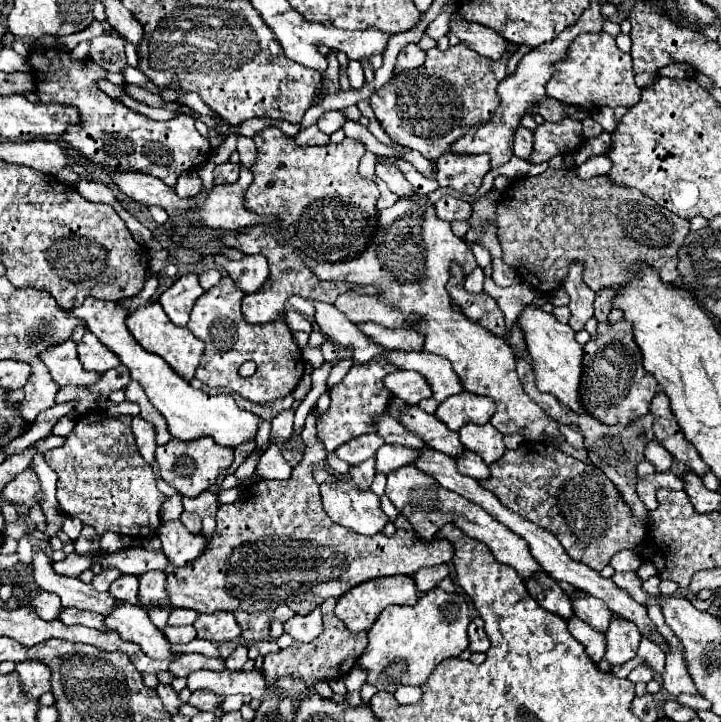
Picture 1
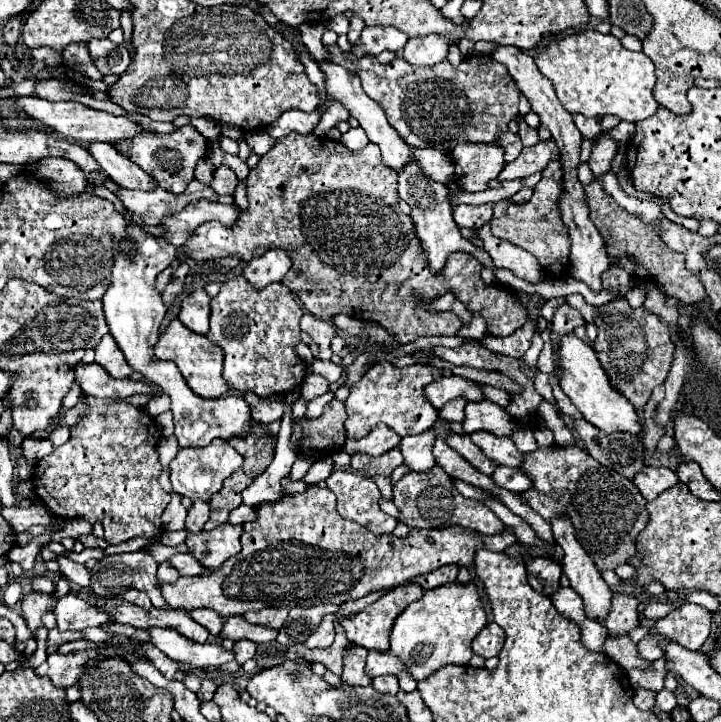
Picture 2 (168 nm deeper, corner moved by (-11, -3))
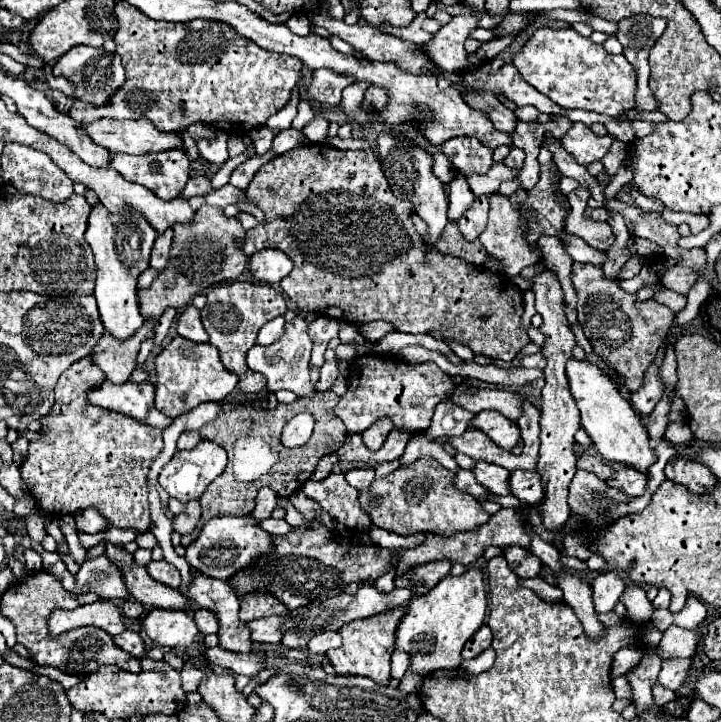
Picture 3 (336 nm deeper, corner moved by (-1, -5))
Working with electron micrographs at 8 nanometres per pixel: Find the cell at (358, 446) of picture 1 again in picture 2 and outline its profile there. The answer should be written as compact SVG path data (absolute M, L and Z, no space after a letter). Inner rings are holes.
M377 425L367 437L363 437L359 441L347 439L343 445L343 451L347 455L363 453L369 457L379 457L379 455L391 451L393 447L397 447L399 441L401 441L401 437L393 429L389 429L387 425Z

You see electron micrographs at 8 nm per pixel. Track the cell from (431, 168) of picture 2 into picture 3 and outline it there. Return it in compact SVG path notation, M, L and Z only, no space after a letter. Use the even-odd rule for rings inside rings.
M435 153L433 155L435 157L435 163L433 163L433 173L441 179L441 183L451 183L451 179L455 177L455 171L453 171L453 167L449 167L449 161L445 159L445 155L443 153Z

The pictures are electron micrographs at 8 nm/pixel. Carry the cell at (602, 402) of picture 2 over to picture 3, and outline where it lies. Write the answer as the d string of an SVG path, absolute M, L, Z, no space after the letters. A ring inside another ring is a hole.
M571 359L567 363L567 377L569 377L571 395L581 411L581 427L591 437L595 449L607 461L625 463L641 473L647 473L649 467L657 461L657 455L649 445L649 435L645 425L641 423L639 415L633 411L631 403L625 397L621 397L615 383L607 375L603 375L603 371L593 363L577 361L577 359Z

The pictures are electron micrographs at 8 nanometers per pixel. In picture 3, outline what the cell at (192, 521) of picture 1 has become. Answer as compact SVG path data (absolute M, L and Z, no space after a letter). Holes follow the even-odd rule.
M189 501L187 509L181 515L173 517L173 531L177 531L179 535L191 533L195 529L199 517L201 517L201 505L199 505L199 501Z

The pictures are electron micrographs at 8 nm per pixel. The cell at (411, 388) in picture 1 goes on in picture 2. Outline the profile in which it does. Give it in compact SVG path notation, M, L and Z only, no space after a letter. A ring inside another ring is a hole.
M443 375L439 381L433 381L425 387L425 397L427 401L435 407L441 409L447 401L455 397L465 397L467 401L481 401L481 389L473 381L465 381L463 377L457 375Z

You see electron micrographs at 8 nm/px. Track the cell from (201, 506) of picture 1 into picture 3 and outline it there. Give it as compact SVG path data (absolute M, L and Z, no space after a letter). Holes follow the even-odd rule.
M273 517L261 521L261 529L269 531L271 535L287 535L293 531L293 527L285 519L273 519Z

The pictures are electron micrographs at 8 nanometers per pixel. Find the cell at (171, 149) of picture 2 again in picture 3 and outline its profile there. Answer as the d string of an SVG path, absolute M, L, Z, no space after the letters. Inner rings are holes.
M169 149L159 153L147 153L147 155L125 155L125 153L115 155L111 161L111 167L119 171L127 181L143 185L145 189L153 191L165 201L177 197L189 179L189 159L181 149Z

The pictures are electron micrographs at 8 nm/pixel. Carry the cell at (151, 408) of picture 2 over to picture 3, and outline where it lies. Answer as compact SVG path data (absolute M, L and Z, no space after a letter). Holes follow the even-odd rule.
M175 337L155 359L157 377L155 407L165 415L179 417L199 403L223 401L237 385L237 375L221 367L219 351L211 343L193 343L183 337Z

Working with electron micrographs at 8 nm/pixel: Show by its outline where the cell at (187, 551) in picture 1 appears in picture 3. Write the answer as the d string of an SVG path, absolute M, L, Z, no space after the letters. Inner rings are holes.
M263 487L257 495L257 505L255 505L255 511L251 511L251 515L211 519L207 523L207 527L203 527L203 533L197 537L197 541L193 541L187 547L187 553L185 553L187 563L207 577L227 581L237 571L249 567L249 563L253 563L253 559L259 559L261 555L271 555L273 553L273 535L269 535L267 531L261 531L257 527L257 523L261 519L271 517L275 507L277 507L277 495L273 491L269 491L269 487Z

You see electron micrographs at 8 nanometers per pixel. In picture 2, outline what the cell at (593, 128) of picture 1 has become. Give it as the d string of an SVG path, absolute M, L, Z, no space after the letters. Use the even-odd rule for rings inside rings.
M621 121L617 127L605 131L607 135L615 137L615 141L627 141L633 133L635 133L635 125L633 123L627 123L627 121Z

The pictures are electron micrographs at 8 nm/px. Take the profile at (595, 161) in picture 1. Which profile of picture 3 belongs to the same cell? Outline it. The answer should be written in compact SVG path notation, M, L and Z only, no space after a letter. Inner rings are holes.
M573 123L573 127L559 139L561 147L573 155L573 159L581 165L589 165L609 151L613 139L609 135L595 135L587 125Z

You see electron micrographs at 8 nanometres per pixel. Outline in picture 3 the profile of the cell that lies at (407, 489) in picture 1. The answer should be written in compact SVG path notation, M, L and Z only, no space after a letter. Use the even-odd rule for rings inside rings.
M419 457L389 475L377 477L367 491L359 493L359 503L373 519L373 525L397 535L415 535L419 531L453 535L457 531L473 531L489 521L489 513L477 503L477 499L465 491L457 491L451 481L453 473L441 463L433 457Z

